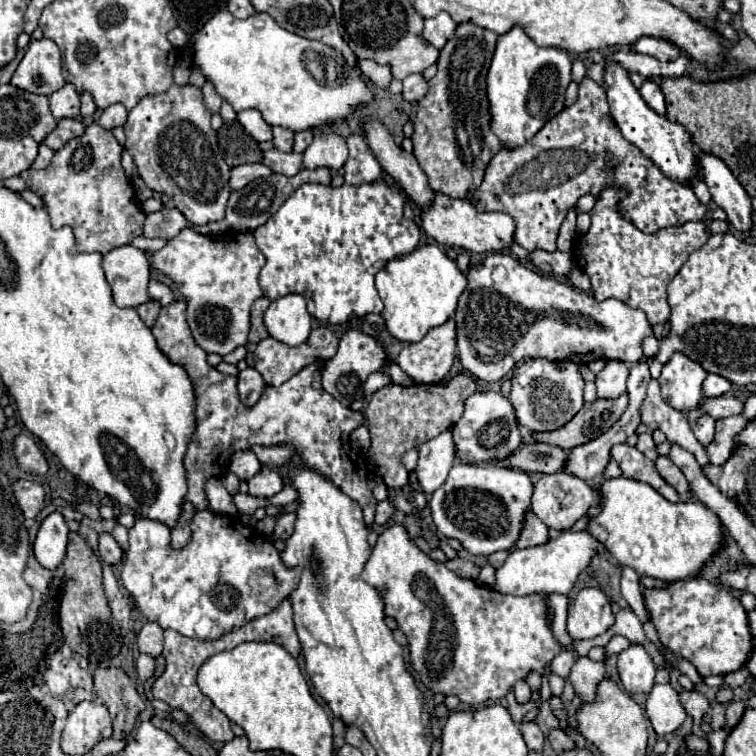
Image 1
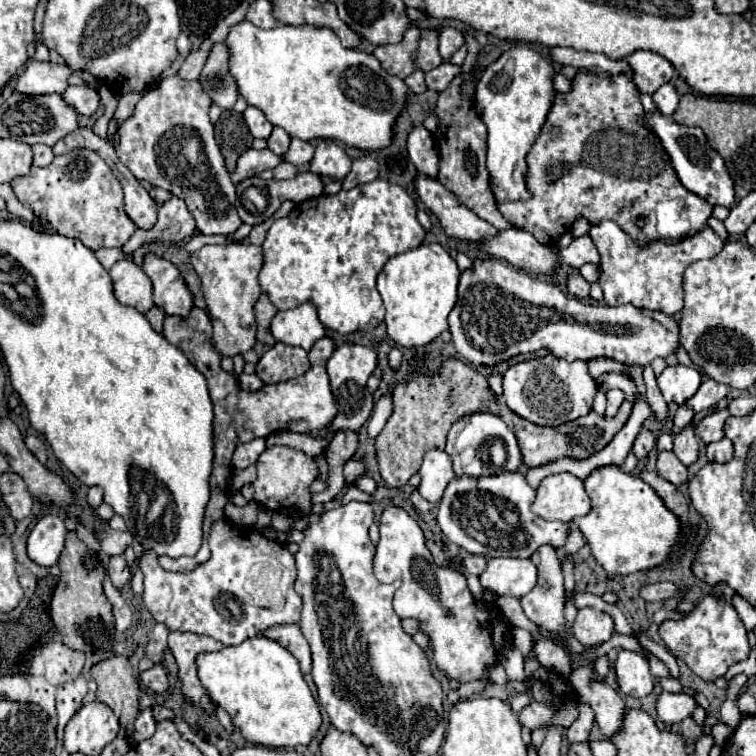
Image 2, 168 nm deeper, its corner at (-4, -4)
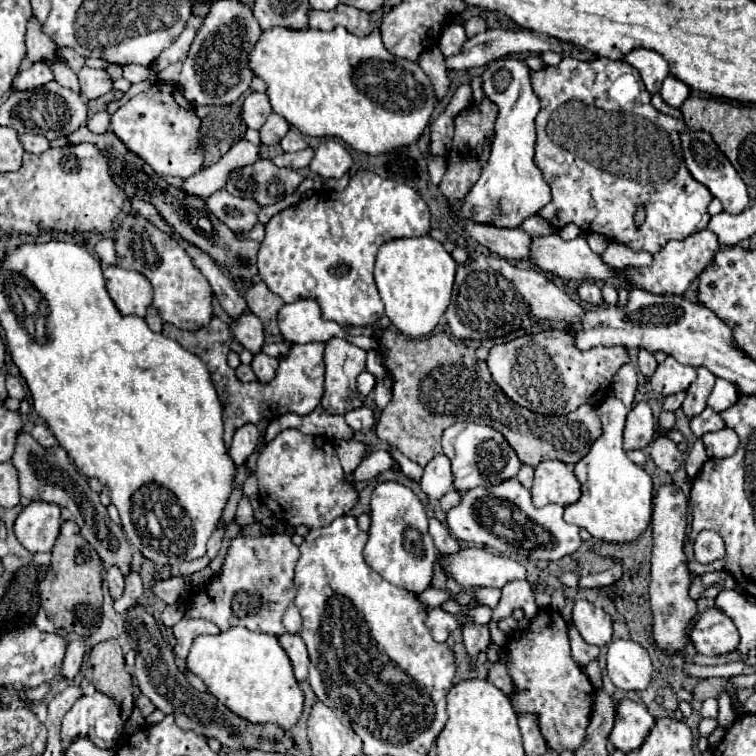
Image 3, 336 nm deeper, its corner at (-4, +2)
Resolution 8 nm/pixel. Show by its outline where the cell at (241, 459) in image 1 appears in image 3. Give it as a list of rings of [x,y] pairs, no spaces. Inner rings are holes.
[[[245,424],[235,432],[233,444],[229,448],[229,456],[235,462],[235,466],[245,464],[245,460],[255,452],[257,442],[259,442],[259,430],[253,424]]]

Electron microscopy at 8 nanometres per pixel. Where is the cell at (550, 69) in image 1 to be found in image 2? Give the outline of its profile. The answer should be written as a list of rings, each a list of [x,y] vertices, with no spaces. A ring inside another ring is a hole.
[[[515,46],[503,52],[497,62],[487,66],[477,82],[475,112],[489,130],[487,172],[491,180],[491,192],[497,202],[531,198],[525,180],[525,158],[549,114],[553,102],[553,74],[555,68],[551,66],[549,58],[535,52],[533,48]]]

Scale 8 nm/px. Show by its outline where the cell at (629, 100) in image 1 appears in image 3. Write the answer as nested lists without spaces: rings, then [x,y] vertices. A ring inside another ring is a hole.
[[[683,130],[679,134],[681,138],[681,148],[683,148],[683,160],[687,164],[689,174],[701,182],[715,198],[721,200],[725,212],[731,214],[739,214],[749,206],[749,194],[747,194],[747,186],[745,182],[739,178],[739,174],[735,172],[735,168],[731,166],[731,162],[727,160],[727,156],[719,150],[719,146],[713,142],[711,134],[703,132],[703,130]]]

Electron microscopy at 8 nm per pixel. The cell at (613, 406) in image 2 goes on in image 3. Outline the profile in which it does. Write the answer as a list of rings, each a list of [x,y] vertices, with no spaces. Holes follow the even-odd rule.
[[[607,398],[599,406],[603,436],[595,440],[589,454],[575,464],[575,476],[581,482],[581,498],[565,508],[565,520],[585,528],[593,538],[613,544],[637,542],[651,524],[651,476],[633,464],[623,450],[623,424],[627,408],[617,398]]]

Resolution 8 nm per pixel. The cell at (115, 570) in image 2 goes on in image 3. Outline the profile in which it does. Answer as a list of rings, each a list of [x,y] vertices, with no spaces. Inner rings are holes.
[[[111,566],[107,570],[107,584],[109,584],[109,592],[111,592],[113,600],[117,600],[121,596],[121,592],[123,592],[123,574],[121,574],[119,568]]]

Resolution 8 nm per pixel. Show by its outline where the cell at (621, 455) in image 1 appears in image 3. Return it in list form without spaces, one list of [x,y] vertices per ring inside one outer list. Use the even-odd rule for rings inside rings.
[[[661,484],[653,504],[653,558],[649,602],[653,608],[653,636],[661,648],[677,652],[685,646],[689,622],[697,612],[695,600],[689,598],[689,568],[683,554],[687,526],[687,496],[675,484]]]

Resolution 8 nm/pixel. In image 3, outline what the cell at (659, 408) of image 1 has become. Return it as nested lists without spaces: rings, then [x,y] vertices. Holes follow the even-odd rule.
[[[639,350],[639,370],[641,370],[641,374],[645,378],[651,378],[655,368],[657,368],[657,362],[655,362],[653,354],[647,352],[647,350]]]

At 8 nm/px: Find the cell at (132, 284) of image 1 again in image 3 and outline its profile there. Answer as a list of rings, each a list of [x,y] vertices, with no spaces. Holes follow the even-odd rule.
[[[107,266],[103,276],[107,292],[121,314],[145,316],[147,306],[153,298],[153,286],[141,272],[125,270],[119,266]]]

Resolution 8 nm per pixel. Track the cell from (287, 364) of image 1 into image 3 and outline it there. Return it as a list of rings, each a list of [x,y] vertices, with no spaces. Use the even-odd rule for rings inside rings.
[[[263,352],[255,354],[255,358],[251,362],[251,368],[253,368],[253,372],[257,374],[257,378],[261,382],[269,382],[275,376],[277,366],[279,366],[279,360],[277,358],[271,358],[271,356],[263,354]]]

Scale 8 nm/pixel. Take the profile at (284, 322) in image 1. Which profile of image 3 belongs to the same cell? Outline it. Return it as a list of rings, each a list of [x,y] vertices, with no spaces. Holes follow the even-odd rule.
[[[313,298],[285,304],[277,314],[281,336],[293,344],[327,342],[335,336],[347,338],[347,332],[337,322],[323,320],[319,304]]]

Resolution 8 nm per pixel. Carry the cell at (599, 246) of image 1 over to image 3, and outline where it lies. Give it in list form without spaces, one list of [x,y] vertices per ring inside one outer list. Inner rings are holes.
[[[701,230],[695,232],[695,236],[687,236],[681,242],[667,242],[655,256],[651,266],[647,268],[637,268],[631,266],[623,272],[623,282],[625,286],[621,286],[619,292],[619,306],[623,306],[627,302],[627,294],[629,294],[629,286],[637,286],[641,290],[647,290],[651,294],[659,294],[659,296],[683,296],[685,290],[691,286],[691,282],[699,276],[699,272],[711,262],[713,254],[721,248],[717,236],[711,230]]]

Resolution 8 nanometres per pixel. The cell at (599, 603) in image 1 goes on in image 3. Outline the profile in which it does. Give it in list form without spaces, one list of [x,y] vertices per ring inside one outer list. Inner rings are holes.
[[[577,600],[573,606],[573,624],[579,630],[581,638],[595,646],[605,646],[611,642],[613,620],[611,616],[593,606],[589,600]]]

